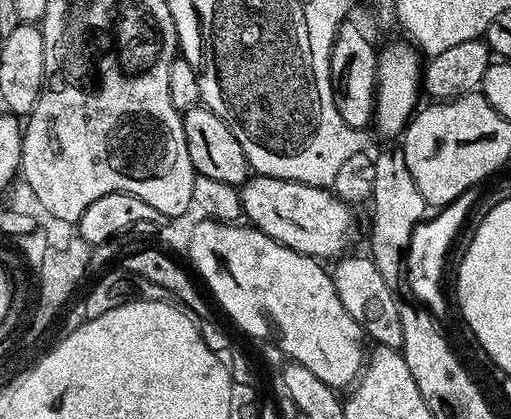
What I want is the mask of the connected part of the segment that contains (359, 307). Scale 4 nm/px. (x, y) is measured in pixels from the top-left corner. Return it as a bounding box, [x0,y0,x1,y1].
[330,255,402,350]

